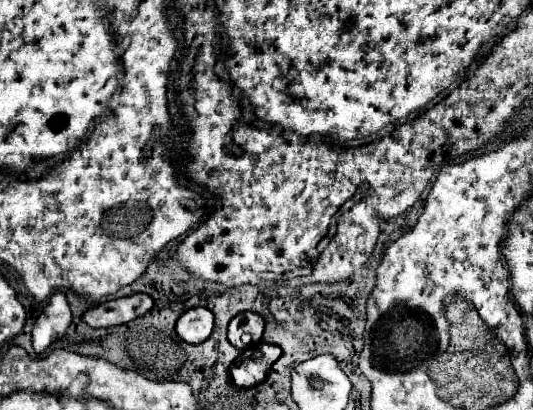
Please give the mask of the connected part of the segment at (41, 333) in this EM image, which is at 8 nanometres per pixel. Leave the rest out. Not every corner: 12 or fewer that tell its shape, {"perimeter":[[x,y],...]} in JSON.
{"perimeter":[[56,291],[34,323],[34,351],[62,339],[70,305]]}

